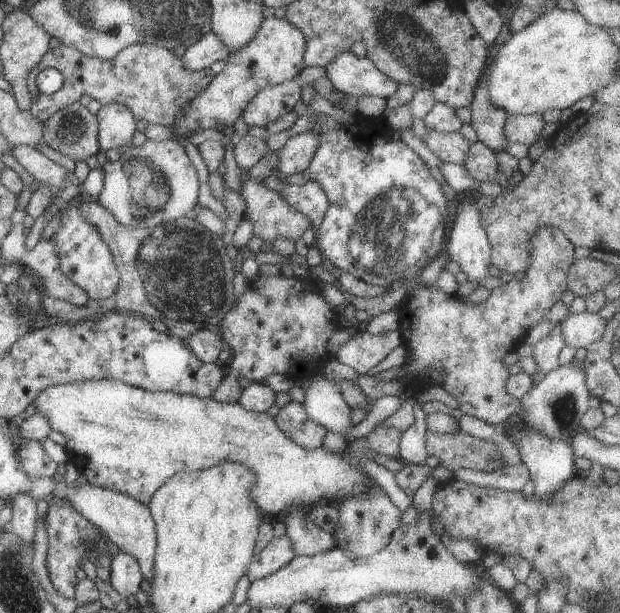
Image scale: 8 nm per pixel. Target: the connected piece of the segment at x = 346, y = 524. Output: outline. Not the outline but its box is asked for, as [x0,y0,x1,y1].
[334,488,401,557]

